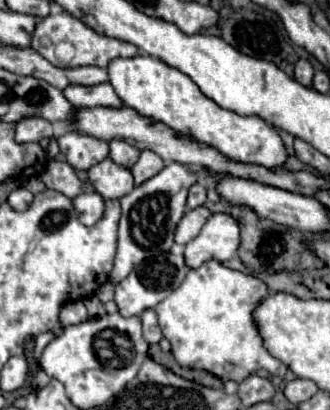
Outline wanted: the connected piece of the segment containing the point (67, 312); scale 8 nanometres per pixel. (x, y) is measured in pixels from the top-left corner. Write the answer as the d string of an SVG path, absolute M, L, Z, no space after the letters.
M77 300L75 304L71 304L71 302L65 304L61 308L61 314L59 314L59 320L61 320L63 326L67 326L67 324L79 324L85 318L87 318L87 310L85 310L85 306L83 306L81 300Z

